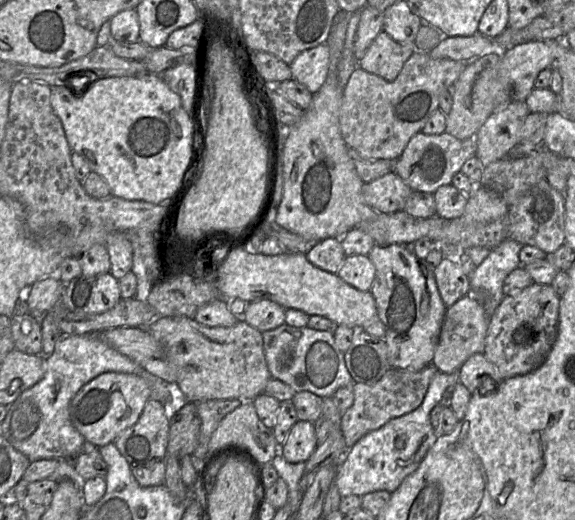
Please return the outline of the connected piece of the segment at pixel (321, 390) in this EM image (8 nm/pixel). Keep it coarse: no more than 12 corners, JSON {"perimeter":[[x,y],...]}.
{"perimeter":[[332,331],[262,332],[272,378],[324,399],[356,383]]}

